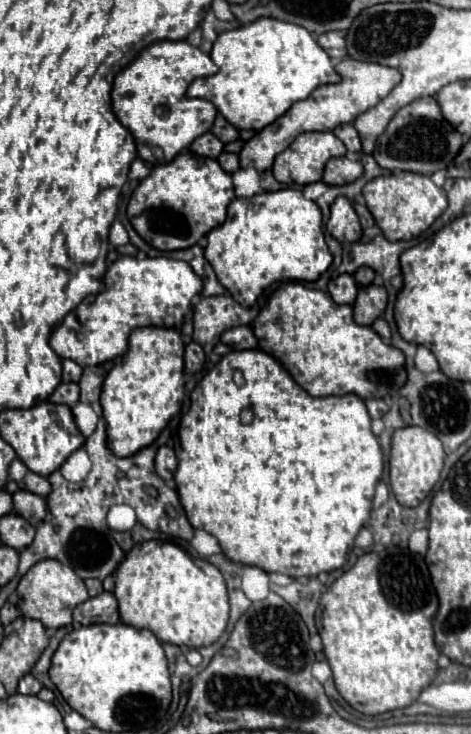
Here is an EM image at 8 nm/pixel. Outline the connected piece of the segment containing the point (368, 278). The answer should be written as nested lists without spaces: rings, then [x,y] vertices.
[[[360,267],[356,273],[354,273],[354,279],[360,287],[368,287],[374,279],[374,271],[370,267]]]

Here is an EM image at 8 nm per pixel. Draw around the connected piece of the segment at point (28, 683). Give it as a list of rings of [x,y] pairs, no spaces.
[[[26,673],[20,681],[18,681],[18,693],[22,693],[22,695],[38,695],[38,691],[42,689],[42,683],[36,679],[36,677],[32,677],[30,673]]]

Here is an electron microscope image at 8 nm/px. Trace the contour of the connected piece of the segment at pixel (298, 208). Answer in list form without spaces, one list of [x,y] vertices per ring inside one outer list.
[[[278,189],[250,199],[234,199],[228,207],[226,221],[208,233],[208,247],[204,249],[204,255],[216,271],[218,281],[244,307],[254,305],[268,285],[276,281],[316,281],[332,263],[332,253],[324,241],[320,207],[296,189]]]

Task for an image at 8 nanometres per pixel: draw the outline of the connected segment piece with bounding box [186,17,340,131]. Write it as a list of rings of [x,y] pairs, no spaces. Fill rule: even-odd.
[[[260,17],[248,25],[220,33],[210,57],[218,65],[218,73],[192,83],[186,95],[214,103],[236,129],[260,131],[286,115],[296,101],[308,99],[316,87],[340,81],[330,57],[308,29],[272,17]]]

